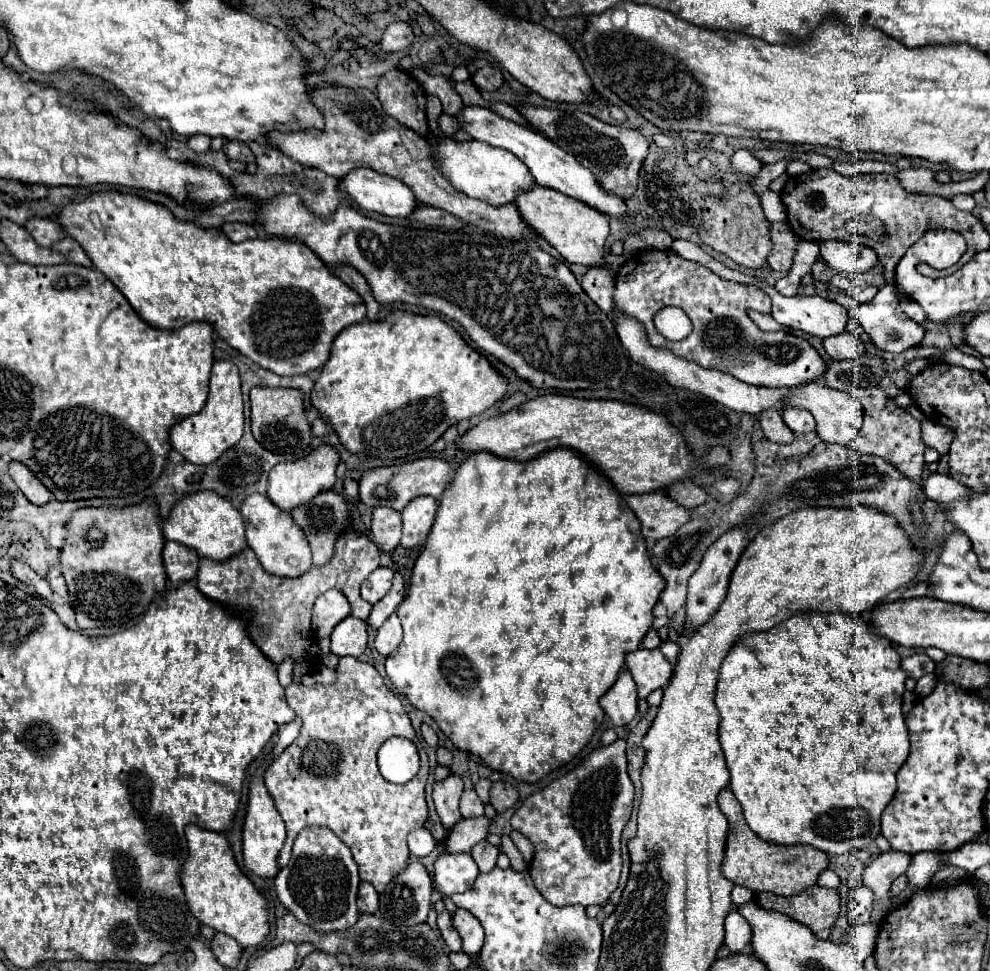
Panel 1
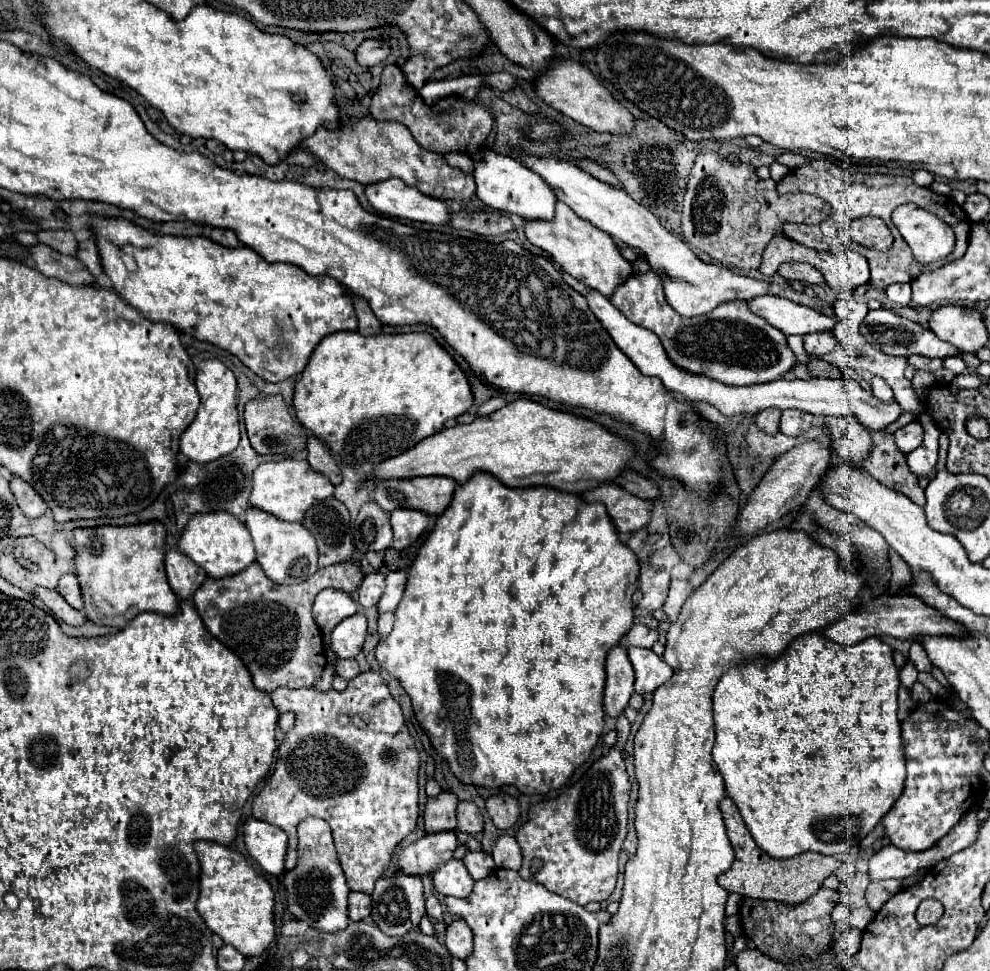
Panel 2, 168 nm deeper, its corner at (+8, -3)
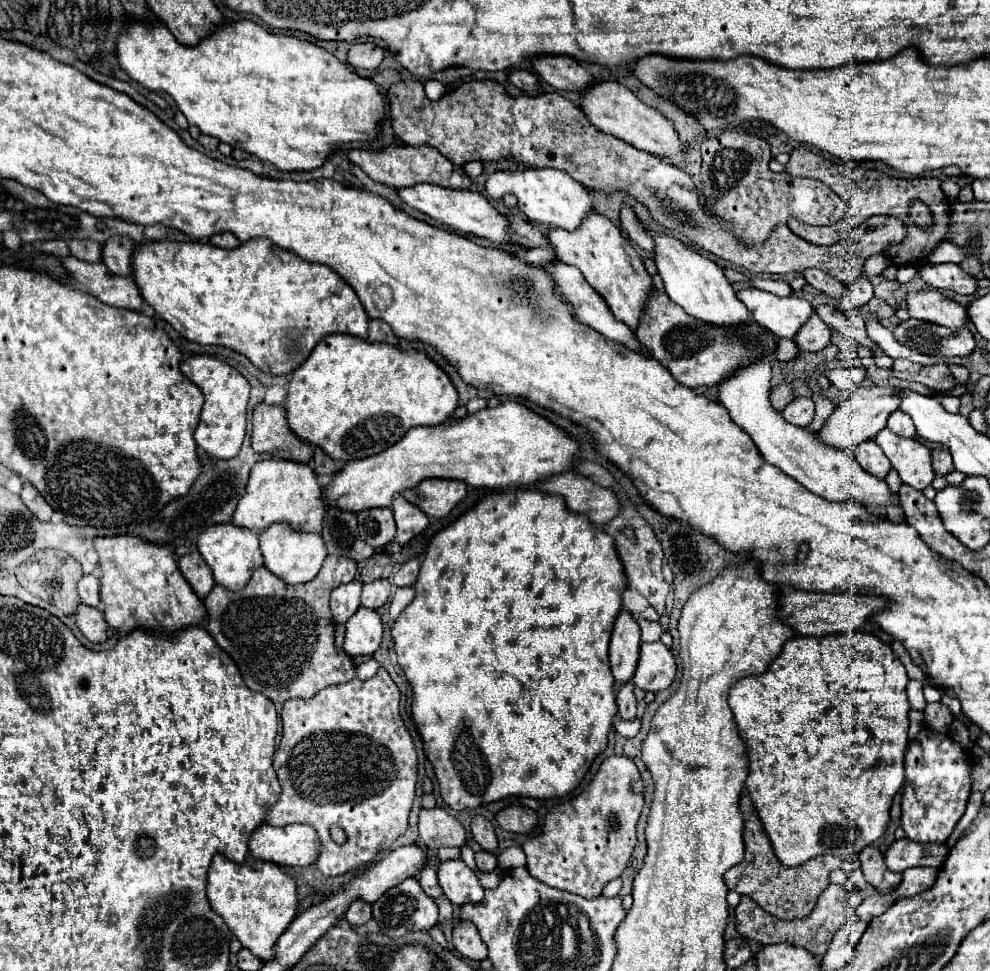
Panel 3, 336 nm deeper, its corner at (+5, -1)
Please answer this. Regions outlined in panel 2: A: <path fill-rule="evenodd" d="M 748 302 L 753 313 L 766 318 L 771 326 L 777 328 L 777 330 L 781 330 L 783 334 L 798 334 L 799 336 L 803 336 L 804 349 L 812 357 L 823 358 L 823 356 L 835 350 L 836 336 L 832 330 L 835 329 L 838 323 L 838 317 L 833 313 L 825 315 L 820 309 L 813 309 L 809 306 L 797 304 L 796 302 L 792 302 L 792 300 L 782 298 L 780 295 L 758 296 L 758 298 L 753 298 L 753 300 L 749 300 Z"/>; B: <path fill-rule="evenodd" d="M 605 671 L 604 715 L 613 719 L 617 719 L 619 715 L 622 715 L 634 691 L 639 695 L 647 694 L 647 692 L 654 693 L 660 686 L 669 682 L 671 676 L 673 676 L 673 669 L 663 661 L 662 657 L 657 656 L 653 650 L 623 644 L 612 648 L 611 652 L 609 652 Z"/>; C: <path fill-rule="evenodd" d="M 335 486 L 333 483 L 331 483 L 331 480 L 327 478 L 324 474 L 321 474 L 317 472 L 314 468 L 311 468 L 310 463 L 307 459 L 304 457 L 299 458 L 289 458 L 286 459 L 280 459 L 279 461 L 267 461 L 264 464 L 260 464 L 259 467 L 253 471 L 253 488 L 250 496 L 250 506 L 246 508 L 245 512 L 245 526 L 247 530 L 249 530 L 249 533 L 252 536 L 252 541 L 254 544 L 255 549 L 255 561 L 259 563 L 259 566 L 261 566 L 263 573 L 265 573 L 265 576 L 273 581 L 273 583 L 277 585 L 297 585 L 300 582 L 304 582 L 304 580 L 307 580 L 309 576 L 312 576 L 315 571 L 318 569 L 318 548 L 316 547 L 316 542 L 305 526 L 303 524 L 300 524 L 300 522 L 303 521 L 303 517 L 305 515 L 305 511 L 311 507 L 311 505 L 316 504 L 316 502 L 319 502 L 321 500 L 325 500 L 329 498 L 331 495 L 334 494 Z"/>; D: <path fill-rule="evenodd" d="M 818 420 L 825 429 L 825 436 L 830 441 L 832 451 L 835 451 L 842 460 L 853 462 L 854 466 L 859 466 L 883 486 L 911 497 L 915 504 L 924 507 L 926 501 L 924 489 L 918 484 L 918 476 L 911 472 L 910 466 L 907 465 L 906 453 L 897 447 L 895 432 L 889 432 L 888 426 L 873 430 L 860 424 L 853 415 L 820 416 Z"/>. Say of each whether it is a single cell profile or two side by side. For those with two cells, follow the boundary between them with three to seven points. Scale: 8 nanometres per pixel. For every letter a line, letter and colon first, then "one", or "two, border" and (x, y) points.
A: two, border (831, 331), (816, 331), (803, 336)
B: two, border (626, 646), (626, 656), (633, 670), (634, 690)
C: two, border (250, 505), (268, 511), (285, 521), (297, 521), (299, 523)
D: two, border (865, 427), (864, 429), (870, 438), (871, 445), (866, 455), (859, 462), (859, 465)

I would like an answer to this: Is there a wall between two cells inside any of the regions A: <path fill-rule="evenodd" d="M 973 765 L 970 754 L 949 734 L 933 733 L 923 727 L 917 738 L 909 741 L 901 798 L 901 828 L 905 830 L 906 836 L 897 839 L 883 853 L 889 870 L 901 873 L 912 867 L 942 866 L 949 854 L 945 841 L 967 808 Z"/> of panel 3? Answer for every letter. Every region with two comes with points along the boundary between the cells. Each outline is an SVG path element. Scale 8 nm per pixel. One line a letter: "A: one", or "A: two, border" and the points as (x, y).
A: two, border (905, 837), (927, 843), (944, 843)

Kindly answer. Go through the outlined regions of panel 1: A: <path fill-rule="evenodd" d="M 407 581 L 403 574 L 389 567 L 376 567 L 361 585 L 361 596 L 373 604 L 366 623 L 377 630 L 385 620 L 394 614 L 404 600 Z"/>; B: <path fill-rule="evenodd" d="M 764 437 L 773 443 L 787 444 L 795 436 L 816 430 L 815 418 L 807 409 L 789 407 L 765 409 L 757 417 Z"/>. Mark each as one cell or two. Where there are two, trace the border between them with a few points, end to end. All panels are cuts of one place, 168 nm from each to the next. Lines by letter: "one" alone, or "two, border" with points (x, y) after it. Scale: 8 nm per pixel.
A: two, border (395, 571), (389, 590), (373, 604)
B: two, border (782, 410), (782, 420), (796, 435)

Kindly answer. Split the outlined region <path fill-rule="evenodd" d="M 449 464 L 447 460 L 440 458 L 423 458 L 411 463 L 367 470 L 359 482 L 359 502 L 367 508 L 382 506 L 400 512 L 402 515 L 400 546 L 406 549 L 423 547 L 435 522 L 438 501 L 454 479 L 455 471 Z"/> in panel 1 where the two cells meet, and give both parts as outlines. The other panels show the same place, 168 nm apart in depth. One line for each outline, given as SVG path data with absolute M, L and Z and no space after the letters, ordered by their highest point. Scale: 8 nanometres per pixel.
M427 458L402 463L400 465L382 466L367 470L359 482L359 502L367 508L377 506L390 507L395 511L403 511L415 497L434 497L439 501L447 486L453 482L455 471L451 469L450 463L444 459Z
M415 497L406 506L402 515L402 538L400 546L406 549L423 547L426 542L438 508L438 501L434 497Z

